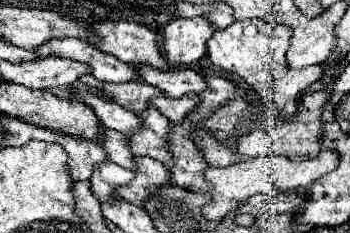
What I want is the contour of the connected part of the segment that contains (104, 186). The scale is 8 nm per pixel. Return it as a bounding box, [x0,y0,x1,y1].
[90,164,136,202]

